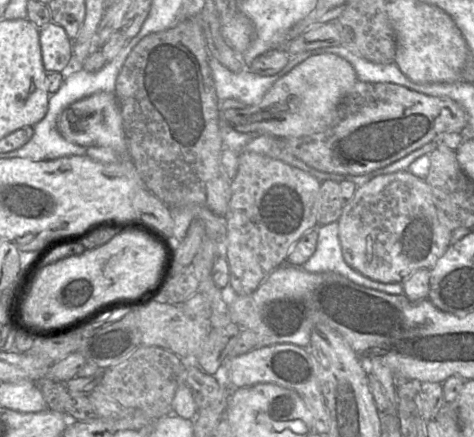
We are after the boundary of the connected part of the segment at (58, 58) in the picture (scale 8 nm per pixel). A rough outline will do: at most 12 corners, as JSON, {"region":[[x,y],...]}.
{"region":[[60,25],[39,28],[47,72],[61,72],[72,56],[73,40]]}

